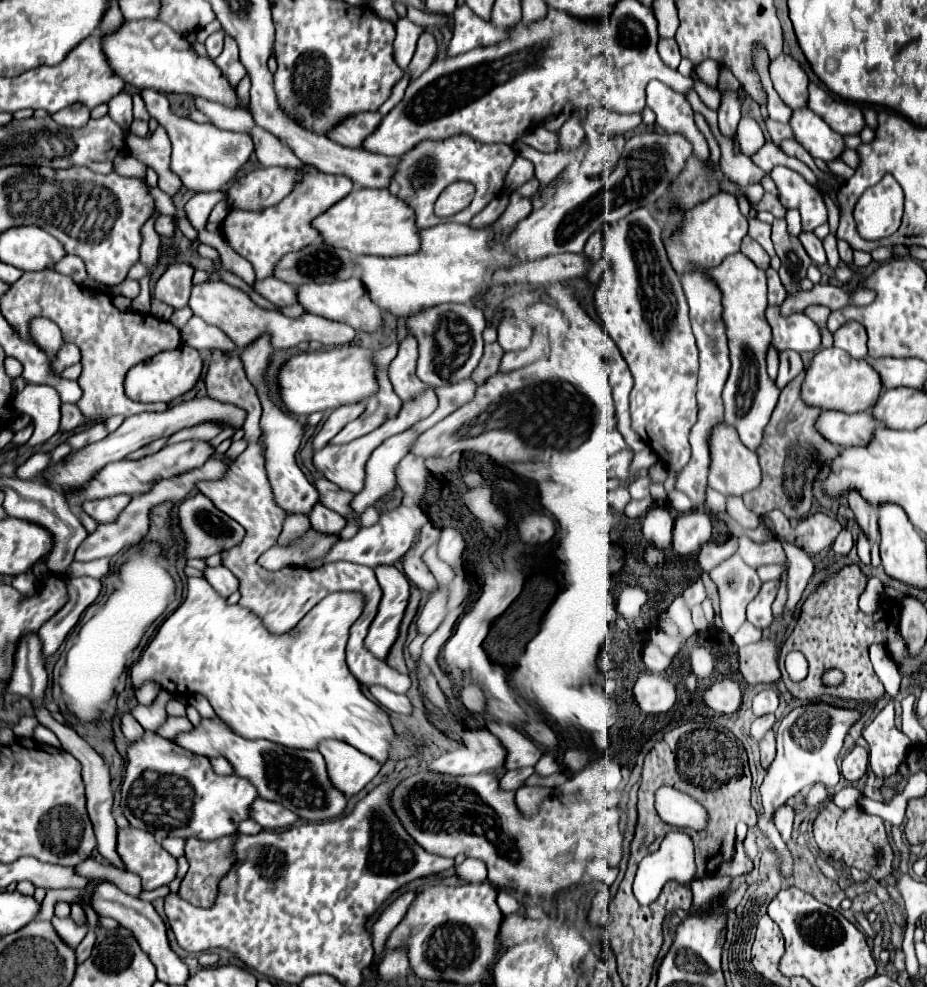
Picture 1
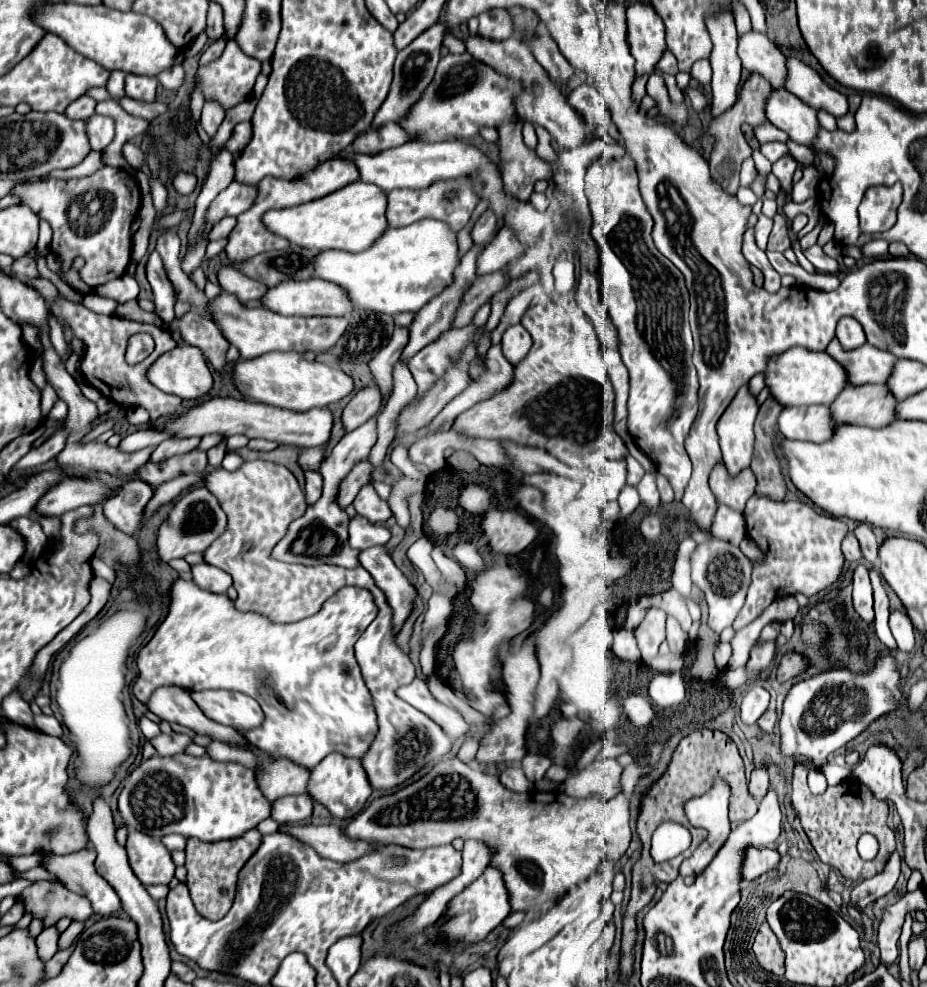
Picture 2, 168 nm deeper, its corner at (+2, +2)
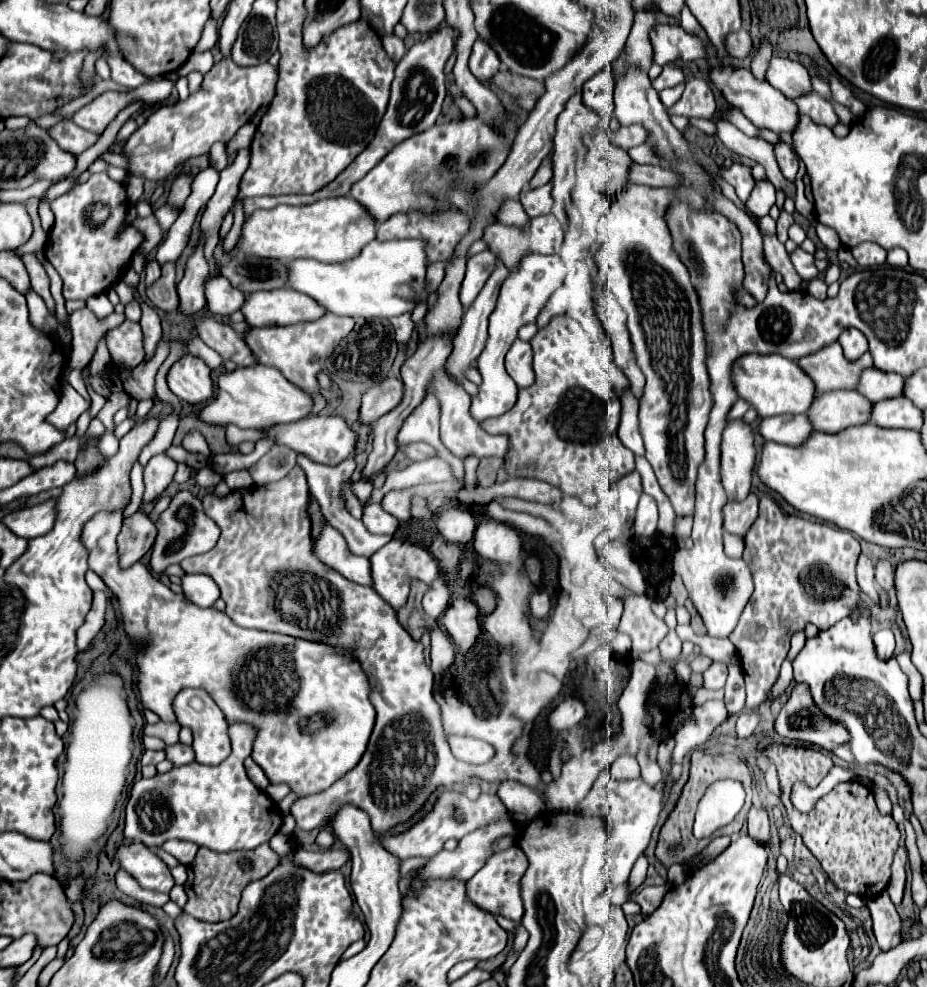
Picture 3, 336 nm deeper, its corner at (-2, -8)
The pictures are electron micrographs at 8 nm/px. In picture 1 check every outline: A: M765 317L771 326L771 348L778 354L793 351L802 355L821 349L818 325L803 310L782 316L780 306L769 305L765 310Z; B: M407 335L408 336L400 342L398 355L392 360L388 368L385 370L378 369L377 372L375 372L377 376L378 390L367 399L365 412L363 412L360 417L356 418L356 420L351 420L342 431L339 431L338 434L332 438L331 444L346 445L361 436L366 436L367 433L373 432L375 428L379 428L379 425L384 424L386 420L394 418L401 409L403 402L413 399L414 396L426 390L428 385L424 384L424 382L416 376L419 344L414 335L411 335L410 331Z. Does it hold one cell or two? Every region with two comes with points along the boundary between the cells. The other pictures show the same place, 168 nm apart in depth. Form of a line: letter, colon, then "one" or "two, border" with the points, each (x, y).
A: one
B: two, border (387, 369), (387, 377), (393, 390), (403, 401)

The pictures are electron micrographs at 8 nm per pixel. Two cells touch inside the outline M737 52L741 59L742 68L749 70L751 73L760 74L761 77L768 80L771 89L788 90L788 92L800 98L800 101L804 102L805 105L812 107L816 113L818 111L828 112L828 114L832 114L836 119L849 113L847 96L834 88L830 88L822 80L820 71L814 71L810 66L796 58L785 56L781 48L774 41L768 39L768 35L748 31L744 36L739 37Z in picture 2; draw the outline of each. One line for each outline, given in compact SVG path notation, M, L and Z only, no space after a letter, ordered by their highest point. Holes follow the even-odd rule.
M748 31L739 37L737 52L743 69L760 74L768 80L773 90L785 89L789 57L774 41L768 39L768 35Z
M789 58L787 66L788 77L785 90L800 98L801 102L812 107L816 113L828 112L836 119L849 113L847 96L830 88L822 80L820 71L814 71L796 58Z

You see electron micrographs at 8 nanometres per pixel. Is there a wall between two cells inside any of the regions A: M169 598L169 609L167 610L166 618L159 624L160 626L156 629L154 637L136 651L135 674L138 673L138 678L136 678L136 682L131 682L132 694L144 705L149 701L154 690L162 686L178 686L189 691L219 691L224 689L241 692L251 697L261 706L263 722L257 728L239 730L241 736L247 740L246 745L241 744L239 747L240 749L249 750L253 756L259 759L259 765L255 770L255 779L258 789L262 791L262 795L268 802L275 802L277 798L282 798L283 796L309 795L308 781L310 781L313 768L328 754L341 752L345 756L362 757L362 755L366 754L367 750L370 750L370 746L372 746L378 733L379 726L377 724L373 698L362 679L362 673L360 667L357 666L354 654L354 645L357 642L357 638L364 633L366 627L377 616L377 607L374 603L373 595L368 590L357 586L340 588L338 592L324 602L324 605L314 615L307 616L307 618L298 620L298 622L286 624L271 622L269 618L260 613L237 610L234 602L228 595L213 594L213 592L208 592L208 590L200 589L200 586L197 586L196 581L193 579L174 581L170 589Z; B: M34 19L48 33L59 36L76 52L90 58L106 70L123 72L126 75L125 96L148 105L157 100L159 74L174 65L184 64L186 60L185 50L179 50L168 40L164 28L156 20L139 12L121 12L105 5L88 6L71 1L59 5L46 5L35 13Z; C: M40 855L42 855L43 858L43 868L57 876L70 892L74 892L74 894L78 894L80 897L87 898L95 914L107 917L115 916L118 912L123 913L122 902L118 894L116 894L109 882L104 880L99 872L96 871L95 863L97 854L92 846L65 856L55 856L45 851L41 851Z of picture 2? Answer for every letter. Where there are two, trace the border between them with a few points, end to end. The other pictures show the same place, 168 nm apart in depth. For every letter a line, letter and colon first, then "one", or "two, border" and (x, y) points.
A: two, border (247, 743), (256, 745), (272, 756), (287, 757), (312, 769)
B: two, border (126, 75), (134, 73), (138, 76), (152, 76), (156, 78)
C: one

